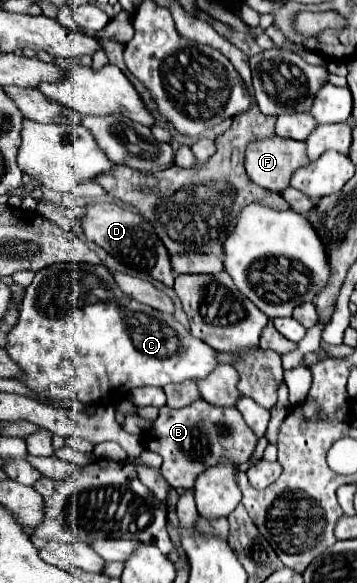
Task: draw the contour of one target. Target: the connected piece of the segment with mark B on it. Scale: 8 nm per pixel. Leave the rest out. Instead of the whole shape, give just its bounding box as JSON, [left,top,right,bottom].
[144,399,258,487]

